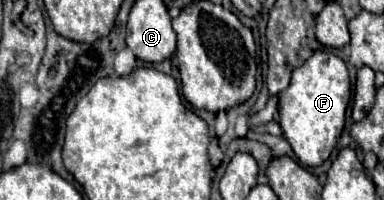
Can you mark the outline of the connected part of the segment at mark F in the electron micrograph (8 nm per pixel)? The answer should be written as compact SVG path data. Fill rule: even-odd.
M314 52L304 66L292 72L290 86L278 96L280 128L302 166L324 164L344 130L350 102L350 76L342 58L330 52Z

